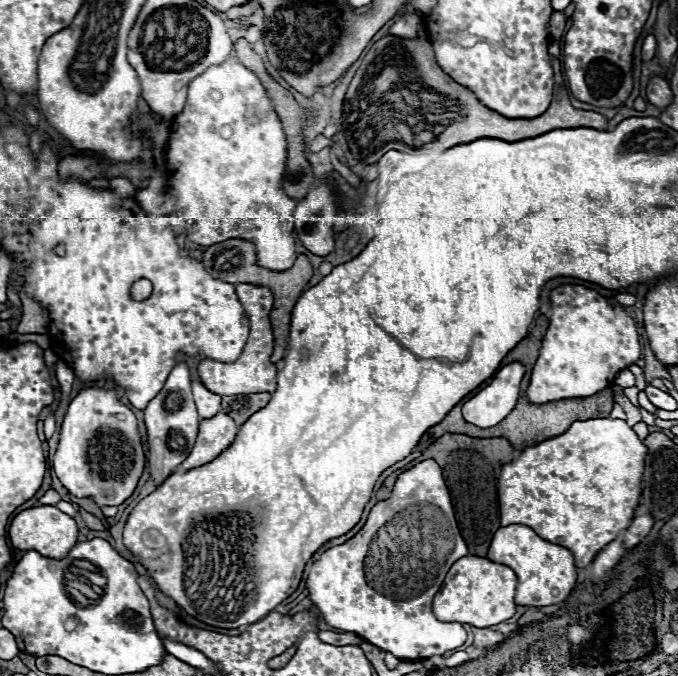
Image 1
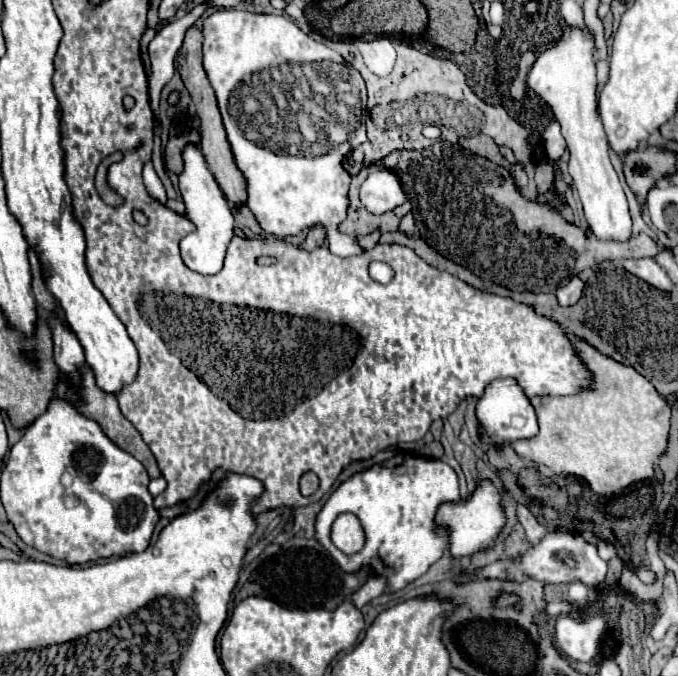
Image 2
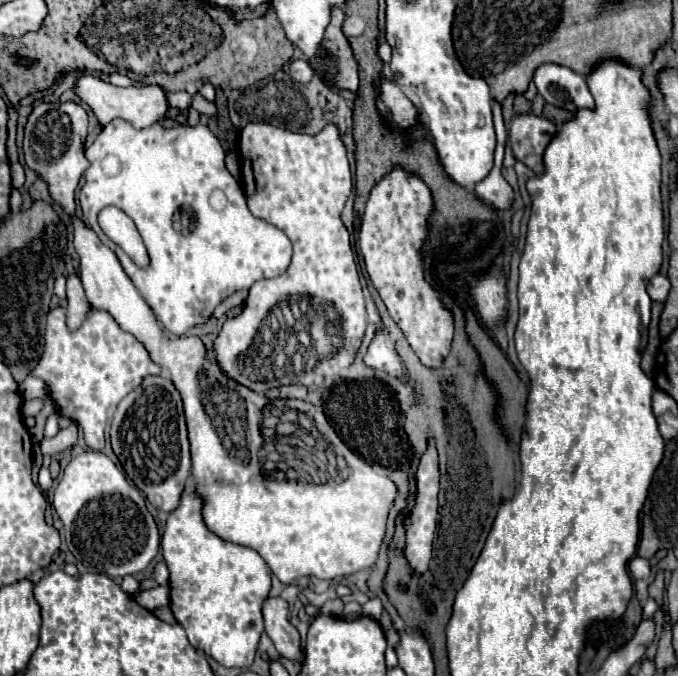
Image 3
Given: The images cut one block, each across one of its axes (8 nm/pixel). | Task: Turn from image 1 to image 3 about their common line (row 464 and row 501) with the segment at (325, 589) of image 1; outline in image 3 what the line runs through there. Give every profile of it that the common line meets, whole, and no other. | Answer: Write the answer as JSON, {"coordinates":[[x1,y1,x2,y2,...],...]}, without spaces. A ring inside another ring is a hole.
{"coordinates":[[430,438,426,452,420,456,418,468,416,468,416,504,414,508,404,516,404,528,406,528,406,546,404,546,404,558,412,566,416,574,424,574,428,570,430,558,432,558,432,540,436,532,436,516,438,516,438,484,440,484,440,470,438,470,438,450,436,442]]}

